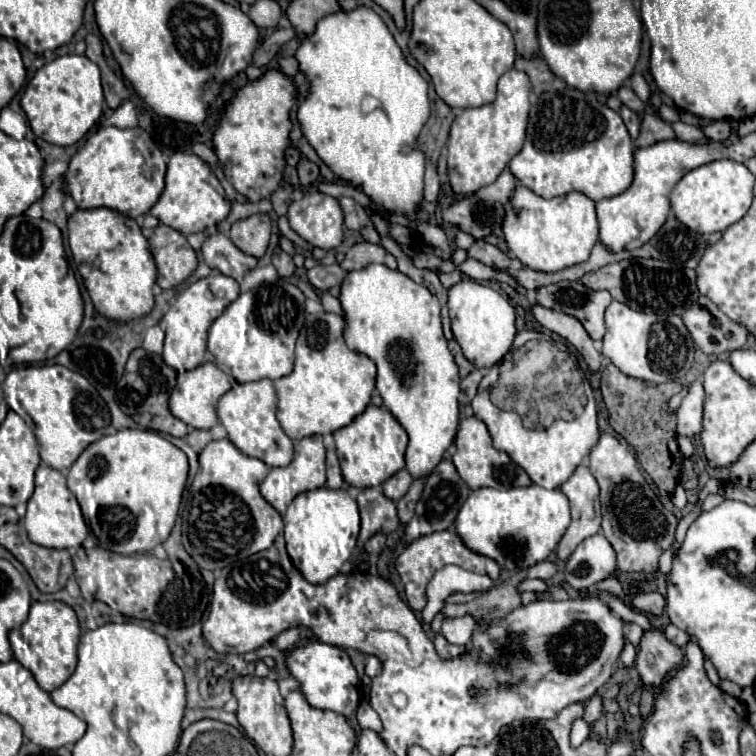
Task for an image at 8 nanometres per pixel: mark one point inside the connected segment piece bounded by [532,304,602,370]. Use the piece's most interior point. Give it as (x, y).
(568, 327)

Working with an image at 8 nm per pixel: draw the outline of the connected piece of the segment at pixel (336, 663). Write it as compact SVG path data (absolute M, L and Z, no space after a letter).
M306 638L304 646L288 652L286 664L292 676L302 684L302 692L310 706L320 710L334 710L344 714L346 718L356 712L360 704L360 678L344 650Z

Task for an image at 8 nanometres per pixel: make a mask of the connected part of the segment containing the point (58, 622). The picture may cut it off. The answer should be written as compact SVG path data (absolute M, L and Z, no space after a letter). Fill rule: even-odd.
M32 602L26 622L18 630L10 632L14 658L32 672L38 686L42 686L46 692L52 692L72 676L78 662L78 640L80 626L76 612L64 602Z

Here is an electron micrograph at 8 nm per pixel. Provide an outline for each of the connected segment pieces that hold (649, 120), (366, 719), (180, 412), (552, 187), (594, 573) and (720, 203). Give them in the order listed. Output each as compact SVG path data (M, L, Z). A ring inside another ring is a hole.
M644 114L642 124L640 124L640 136L636 138L636 148L650 146L660 140L672 140L672 138L676 138L676 136L674 136L674 130L668 122L664 122L658 116Z
M362 702L360 708L358 708L358 724L360 724L360 728L374 730L376 734L382 732L382 722L380 722L378 714L372 710L372 706L368 702Z
M212 362L200 364L198 368L178 376L176 388L170 394L170 412L176 418L180 418L182 422L186 422L188 426L194 426L200 430L210 430L218 422L218 416L216 416L218 398L222 394L226 394L228 390L230 390L230 380L216 364L212 364Z
M556 78L552 82L552 88L540 94L538 102L532 108L524 148L520 150L520 154L512 158L510 170L522 186L530 188L534 194L542 198L554 198L554 196L562 196L572 190L578 190L586 194L588 198L592 198L594 202L598 202L602 198L622 194L630 186L634 178L634 168L632 168L634 158L632 156L634 156L632 140L630 140L630 134L622 118L618 118L614 110L602 104L596 98L596 94L580 92L576 88L570 88L564 80Z
M598 532L578 544L572 556L566 560L566 582L580 590L590 588L600 580L606 580L616 570L614 548L606 542L604 534Z
M716 160L690 170L674 186L670 204L676 218L684 226L690 226L690 230L698 234L712 234L726 230L730 224L738 222L748 212L754 200L752 188L754 188L754 174L744 164L730 160Z

